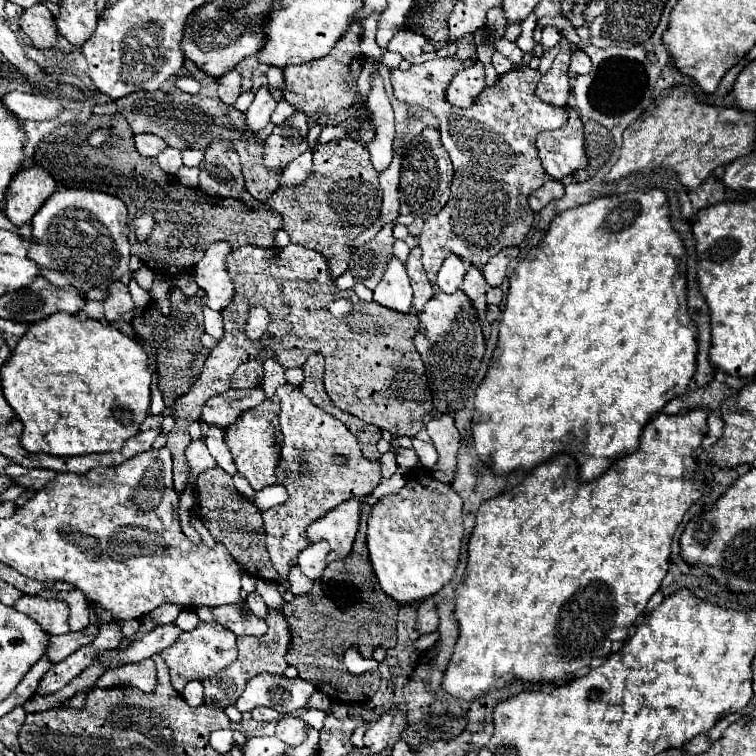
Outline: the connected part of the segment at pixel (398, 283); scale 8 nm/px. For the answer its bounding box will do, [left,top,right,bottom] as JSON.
[373,256,413,312]

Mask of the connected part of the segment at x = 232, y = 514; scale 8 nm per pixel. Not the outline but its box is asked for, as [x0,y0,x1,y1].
[197,468,283,582]

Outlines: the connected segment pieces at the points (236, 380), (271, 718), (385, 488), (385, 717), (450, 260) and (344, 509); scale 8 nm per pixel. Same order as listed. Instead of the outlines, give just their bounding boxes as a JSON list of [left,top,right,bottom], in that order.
[[231,360,263,388],[251,706,279,722],[373,468,407,498],[365,712,393,752],[437,256,471,292],[307,500,359,562]]

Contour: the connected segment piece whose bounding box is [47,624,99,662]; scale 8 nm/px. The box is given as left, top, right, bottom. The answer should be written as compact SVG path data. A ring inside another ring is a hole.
M91 624L79 632L69 632L65 636L49 636L47 644L47 656L51 662L61 662L69 654L73 654L77 648L91 644L99 632L97 624Z

